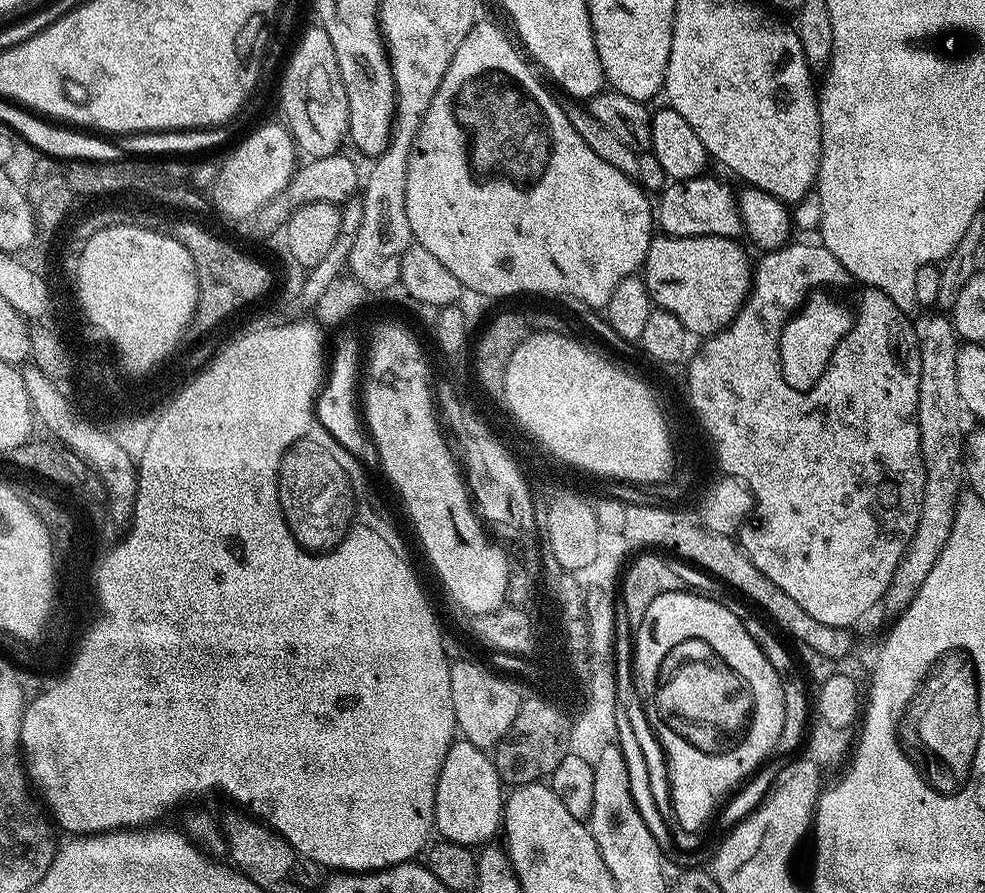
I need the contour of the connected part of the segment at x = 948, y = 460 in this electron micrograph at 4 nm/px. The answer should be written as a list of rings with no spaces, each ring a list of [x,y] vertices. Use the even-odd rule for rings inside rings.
[[[935,315],[918,328],[920,377],[916,421],[920,431],[926,486],[922,494],[922,510],[918,526],[890,578],[890,586],[886,586],[886,594],[882,601],[882,608],[885,608],[892,618],[898,617],[901,612],[908,609],[910,602],[914,602],[918,590],[922,590],[922,582],[926,582],[930,570],[934,570],[934,562],[938,562],[938,554],[942,554],[942,546],[946,546],[946,538],[950,538],[950,530],[954,526],[956,500],[966,484],[963,466],[965,433],[960,430],[962,405],[956,373],[958,337],[947,315]]]

